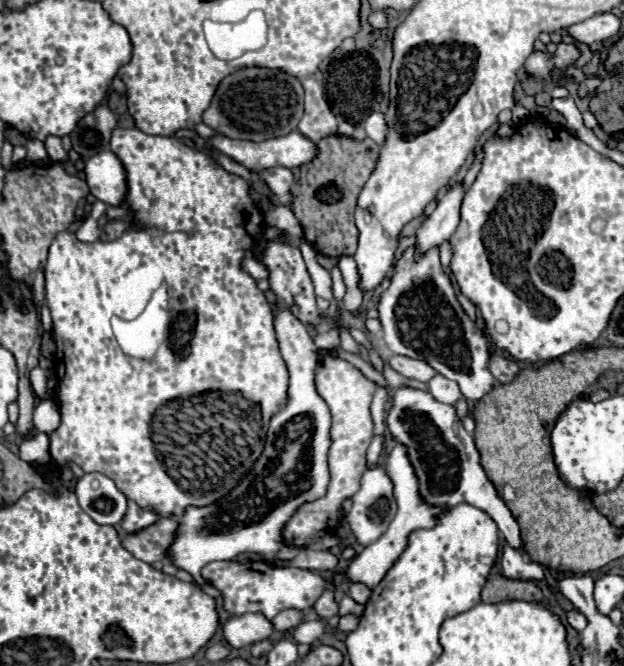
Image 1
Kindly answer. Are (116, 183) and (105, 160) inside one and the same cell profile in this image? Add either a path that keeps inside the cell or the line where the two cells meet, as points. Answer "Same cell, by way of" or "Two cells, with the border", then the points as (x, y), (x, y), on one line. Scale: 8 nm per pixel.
Same cell, by way of (106, 172)

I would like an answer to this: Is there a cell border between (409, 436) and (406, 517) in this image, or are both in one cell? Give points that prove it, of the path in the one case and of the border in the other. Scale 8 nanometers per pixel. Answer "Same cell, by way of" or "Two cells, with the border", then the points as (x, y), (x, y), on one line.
Two cells, with the border (397, 444), (406, 447), (408, 459), (414, 468), (416, 479), (418, 479), (419, 494), (422, 501), (425, 501), (432, 507), (442, 509)

